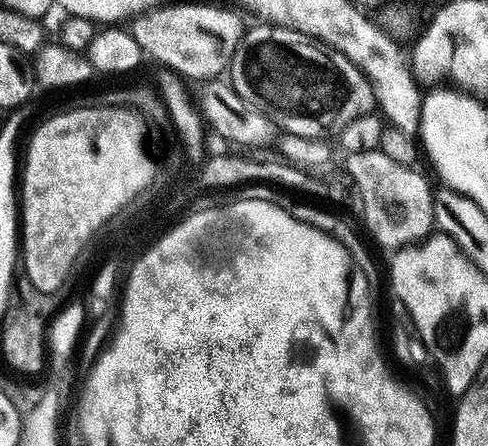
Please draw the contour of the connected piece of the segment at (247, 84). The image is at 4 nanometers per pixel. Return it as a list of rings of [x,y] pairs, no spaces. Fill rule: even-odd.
[[[258,23],[255,29],[247,28],[242,35],[242,41],[236,47],[234,52],[234,58],[230,60],[230,67],[228,70],[228,81],[229,84],[233,85],[234,89],[240,95],[240,99],[244,99],[252,107],[256,107],[256,111],[260,111],[269,121],[274,122],[278,126],[279,130],[283,134],[292,137],[313,137],[315,139],[330,139],[330,136],[341,134],[344,127],[348,127],[348,123],[352,123],[352,119],[356,119],[360,115],[365,113],[375,112],[376,106],[374,104],[374,92],[372,87],[368,83],[368,79],[362,72],[358,70],[346,58],[340,51],[331,49],[329,45],[323,45],[321,41],[304,35],[300,31],[295,29],[289,29],[283,25],[271,25],[269,23]]]

